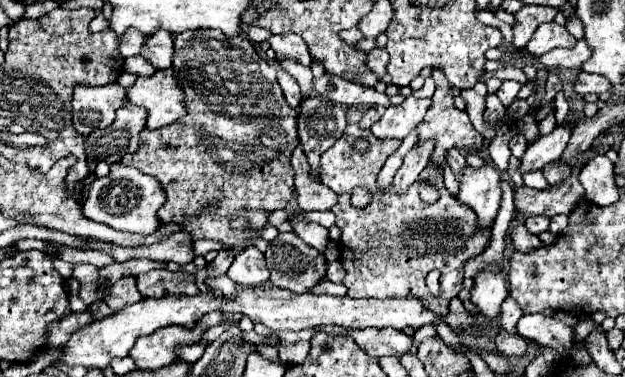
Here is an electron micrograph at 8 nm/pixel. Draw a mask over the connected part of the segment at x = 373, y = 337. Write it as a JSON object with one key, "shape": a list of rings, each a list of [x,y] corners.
{"shape":[[[322,326],[320,330],[336,336],[336,334],[346,334],[352,336],[354,342],[368,352],[370,356],[402,356],[410,350],[412,346],[412,338],[406,336],[404,332],[398,332],[396,328],[384,328],[384,330],[376,330],[376,328],[366,328],[366,330],[342,330],[338,326]]]}

